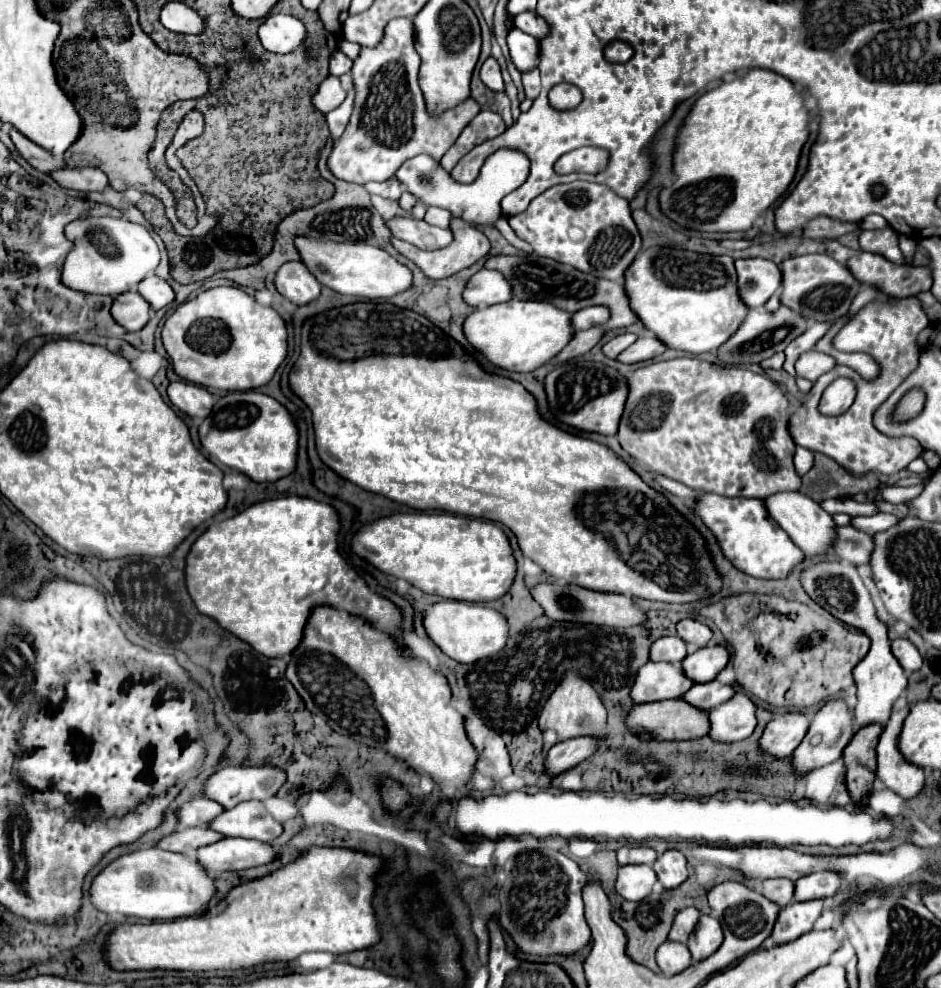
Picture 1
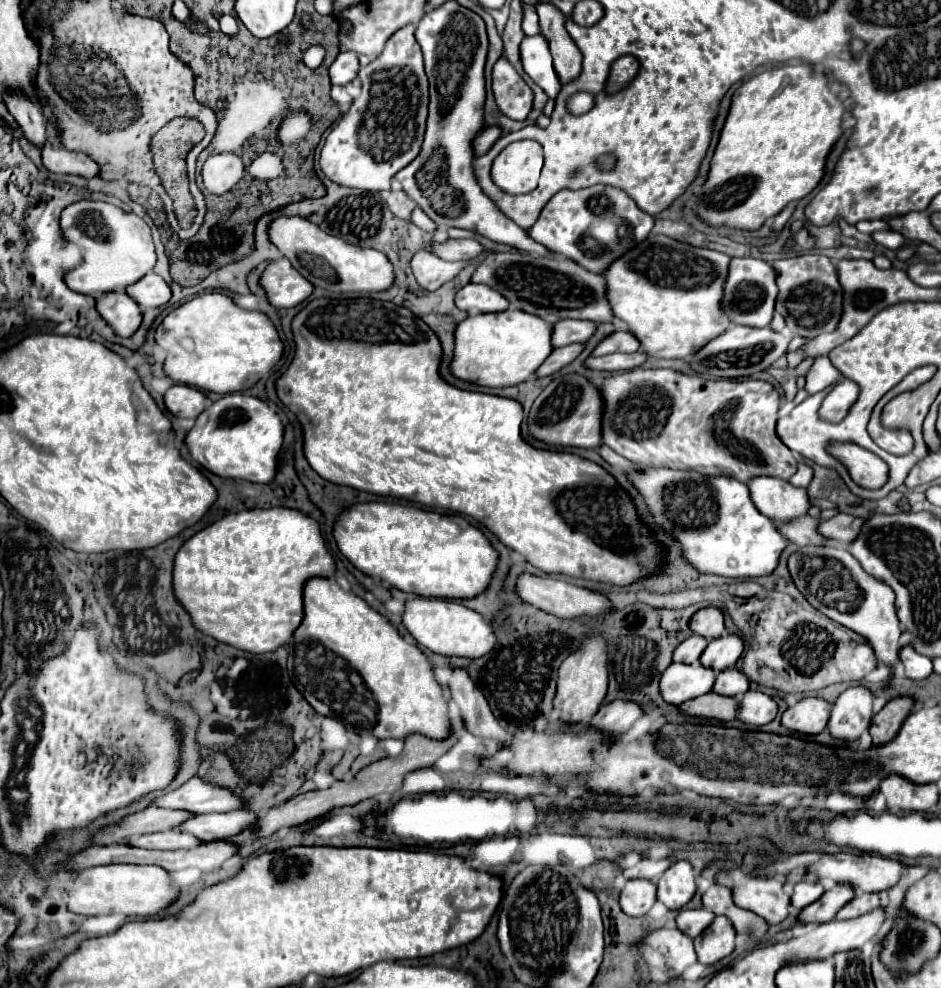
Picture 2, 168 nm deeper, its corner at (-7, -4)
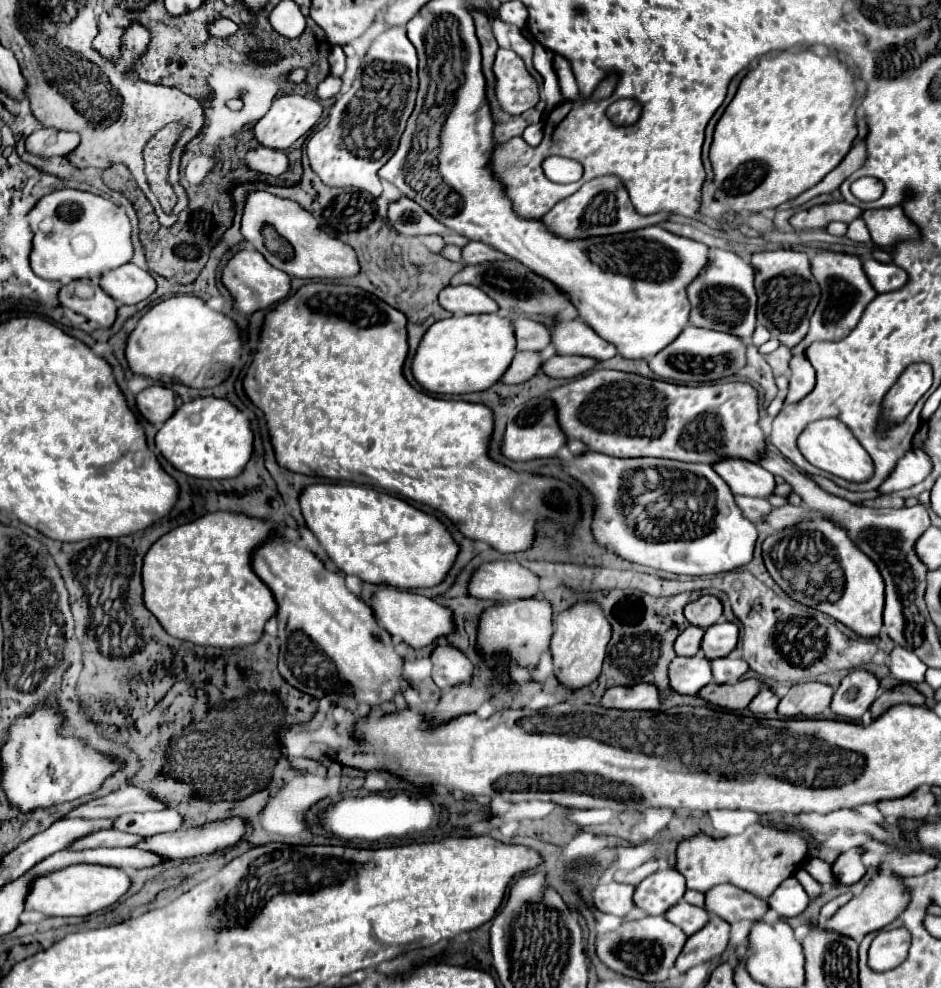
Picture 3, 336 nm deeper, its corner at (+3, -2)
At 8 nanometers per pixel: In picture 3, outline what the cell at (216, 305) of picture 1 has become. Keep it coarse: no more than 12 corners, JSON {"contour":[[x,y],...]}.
{"contour":[[171,296],[127,336],[133,374],[191,388],[241,366],[237,324]]}

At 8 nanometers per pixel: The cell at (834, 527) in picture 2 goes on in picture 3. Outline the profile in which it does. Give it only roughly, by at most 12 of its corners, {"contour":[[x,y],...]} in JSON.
{"contour":[[797,506],[773,508],[763,524],[781,530],[807,518],[809,512]]}

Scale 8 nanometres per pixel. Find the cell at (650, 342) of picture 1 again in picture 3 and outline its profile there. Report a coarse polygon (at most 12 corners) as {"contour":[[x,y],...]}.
{"contour":[[551,356],[539,372],[549,378],[575,378],[595,360],[583,356]]}

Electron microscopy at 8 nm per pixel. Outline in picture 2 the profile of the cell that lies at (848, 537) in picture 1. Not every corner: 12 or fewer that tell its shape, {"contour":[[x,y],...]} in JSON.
{"contour":[[803,516],[779,524],[779,530],[797,546],[825,546],[817,532],[819,518]]}

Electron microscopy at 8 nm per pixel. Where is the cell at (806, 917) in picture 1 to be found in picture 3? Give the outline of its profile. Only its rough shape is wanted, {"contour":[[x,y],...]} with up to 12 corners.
{"contour":[[865,848],[843,852],[833,872],[841,886],[863,878]]}

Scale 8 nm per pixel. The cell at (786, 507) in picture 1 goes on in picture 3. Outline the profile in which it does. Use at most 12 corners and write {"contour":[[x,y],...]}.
{"contour":[[755,462],[711,464],[735,494],[767,498],[773,476]]}

